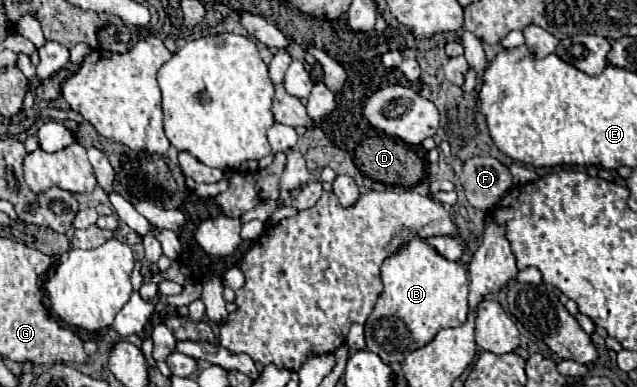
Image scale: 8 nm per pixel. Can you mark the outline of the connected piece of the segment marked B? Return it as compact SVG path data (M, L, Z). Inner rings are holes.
M410 238L408 244L384 260L380 272L384 290L364 328L366 350L378 354L386 364L404 362L406 354L426 346L438 330L466 322L470 292L466 268L440 256L424 238Z

